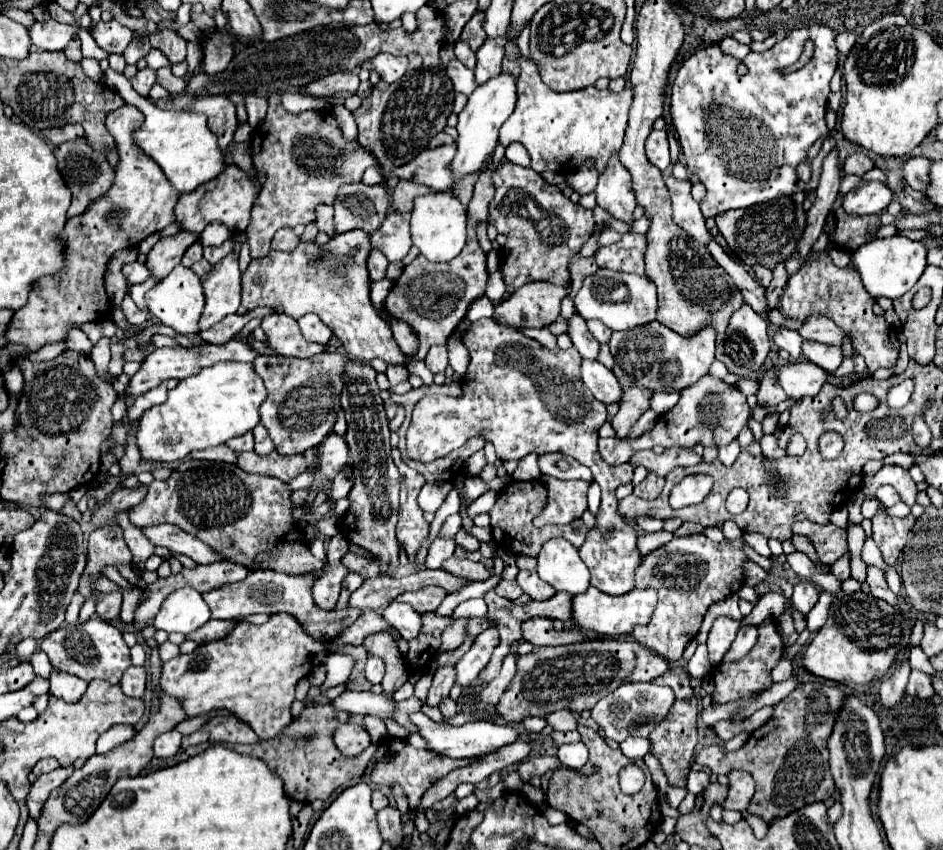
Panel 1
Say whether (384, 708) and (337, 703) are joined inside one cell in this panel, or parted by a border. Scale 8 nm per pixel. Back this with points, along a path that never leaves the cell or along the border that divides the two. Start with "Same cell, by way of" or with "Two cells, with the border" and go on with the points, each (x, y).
Same cell, by way of (361, 702)

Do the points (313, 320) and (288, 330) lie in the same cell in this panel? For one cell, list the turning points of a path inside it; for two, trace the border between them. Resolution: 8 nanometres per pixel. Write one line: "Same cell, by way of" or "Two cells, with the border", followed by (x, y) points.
Two cells, with the border (297, 321), (299, 325), (299, 330), (301, 331), (303, 338), (305, 338), (307, 342), (314, 342), (327, 345)

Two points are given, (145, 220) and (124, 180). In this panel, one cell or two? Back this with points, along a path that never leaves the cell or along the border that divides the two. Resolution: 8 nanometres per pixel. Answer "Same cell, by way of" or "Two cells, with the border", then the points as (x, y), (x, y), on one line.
Same cell, by way of (141, 224), (135, 219)

